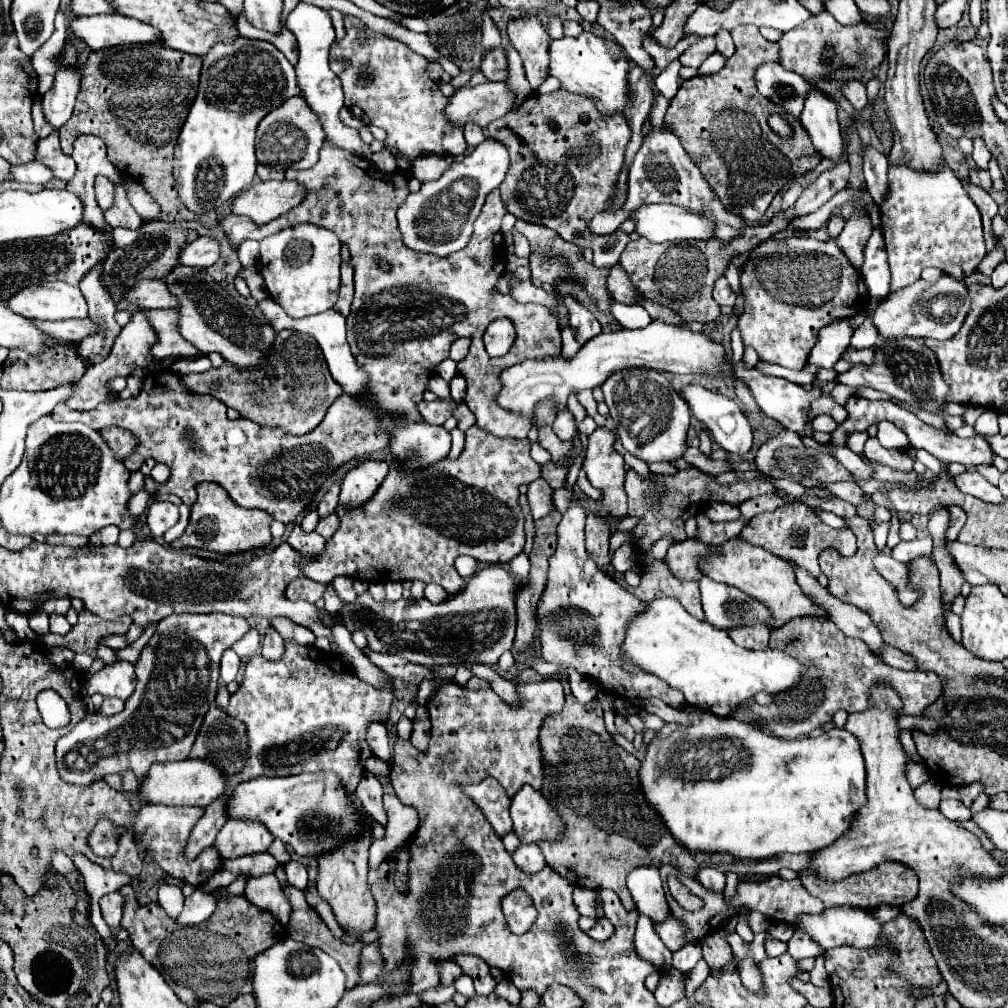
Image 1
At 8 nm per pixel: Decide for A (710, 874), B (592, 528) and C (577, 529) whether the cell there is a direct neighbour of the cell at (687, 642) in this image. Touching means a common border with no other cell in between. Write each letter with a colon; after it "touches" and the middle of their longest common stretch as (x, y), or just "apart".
A: apart
B: apart
C: touches (642, 667)

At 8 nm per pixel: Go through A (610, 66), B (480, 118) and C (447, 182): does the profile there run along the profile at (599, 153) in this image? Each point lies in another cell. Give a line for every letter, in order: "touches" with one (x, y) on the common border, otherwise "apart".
A: touches (593, 103)
B: touches (500, 117)
C: touches (508, 156)

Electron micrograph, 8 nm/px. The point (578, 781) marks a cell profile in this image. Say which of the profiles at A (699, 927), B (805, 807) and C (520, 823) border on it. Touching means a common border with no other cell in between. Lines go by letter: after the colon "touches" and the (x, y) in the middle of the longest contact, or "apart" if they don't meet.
A: touches (676, 869)
B: touches (659, 813)
C: touches (558, 814)

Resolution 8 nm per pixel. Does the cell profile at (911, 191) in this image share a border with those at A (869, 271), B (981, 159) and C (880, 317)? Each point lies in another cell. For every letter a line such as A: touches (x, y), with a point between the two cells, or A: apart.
A: touches (887, 257)
B: apart
C: touches (906, 285)

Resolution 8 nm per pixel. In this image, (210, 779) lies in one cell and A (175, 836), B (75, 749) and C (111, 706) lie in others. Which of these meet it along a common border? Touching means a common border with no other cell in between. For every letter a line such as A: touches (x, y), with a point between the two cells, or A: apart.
A: touches (176, 805)
B: touches (162, 762)
C: apart

